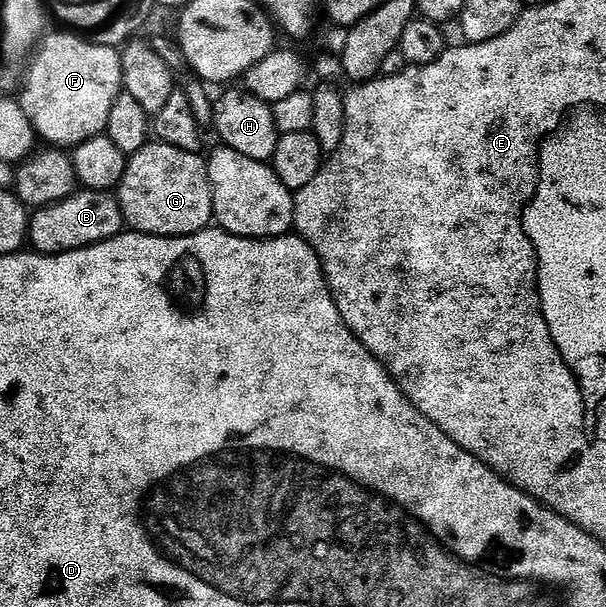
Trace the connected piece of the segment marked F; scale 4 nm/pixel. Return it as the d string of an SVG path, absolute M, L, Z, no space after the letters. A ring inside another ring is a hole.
M70 30L43 35L28 67L24 72L26 85L22 88L20 103L24 114L28 114L28 122L32 122L35 133L42 136L50 146L77 146L88 142L88 138L103 135L108 126L108 114L112 114L112 106L116 106L116 98L121 96L123 57L119 49L109 48L106 44L93 44L85 40L85 35L75 34Z

